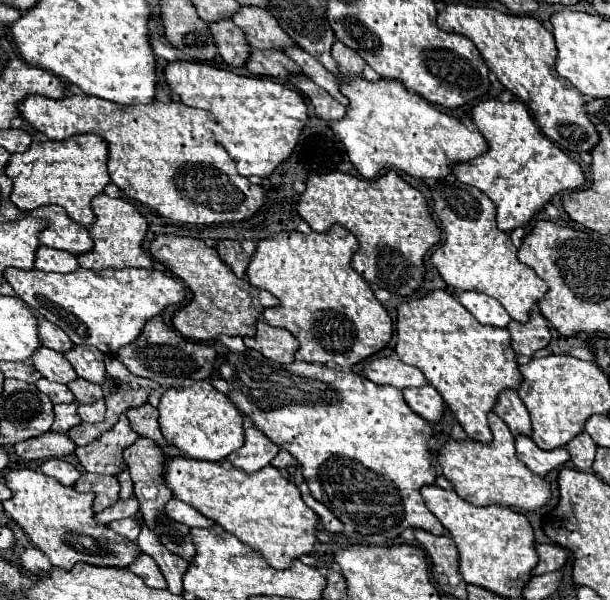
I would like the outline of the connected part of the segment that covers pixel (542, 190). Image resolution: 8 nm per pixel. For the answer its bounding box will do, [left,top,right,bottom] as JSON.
[453,99,587,231]

